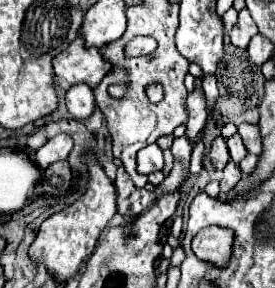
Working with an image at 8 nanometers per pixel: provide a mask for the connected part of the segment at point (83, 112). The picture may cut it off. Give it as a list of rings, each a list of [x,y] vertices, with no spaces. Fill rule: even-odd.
[[[75,84],[67,90],[67,110],[73,114],[75,120],[87,120],[95,110],[95,96],[93,88],[85,84]]]

